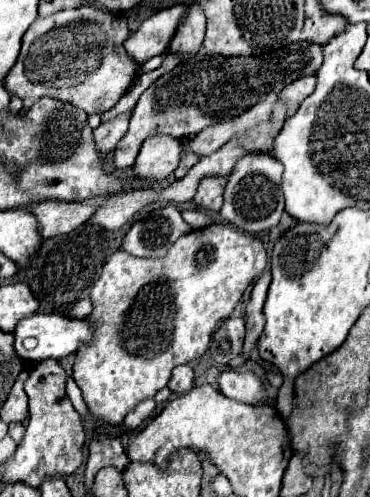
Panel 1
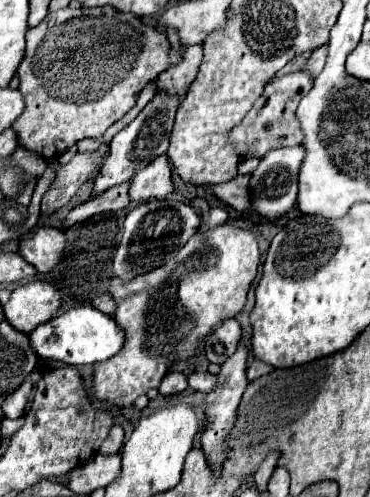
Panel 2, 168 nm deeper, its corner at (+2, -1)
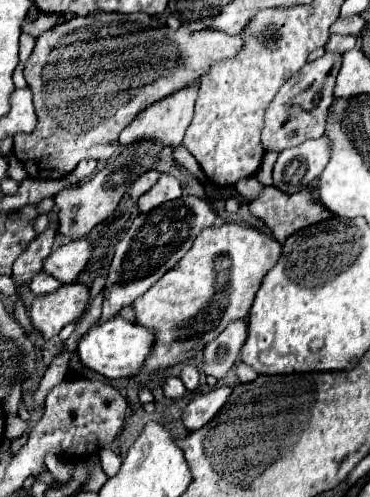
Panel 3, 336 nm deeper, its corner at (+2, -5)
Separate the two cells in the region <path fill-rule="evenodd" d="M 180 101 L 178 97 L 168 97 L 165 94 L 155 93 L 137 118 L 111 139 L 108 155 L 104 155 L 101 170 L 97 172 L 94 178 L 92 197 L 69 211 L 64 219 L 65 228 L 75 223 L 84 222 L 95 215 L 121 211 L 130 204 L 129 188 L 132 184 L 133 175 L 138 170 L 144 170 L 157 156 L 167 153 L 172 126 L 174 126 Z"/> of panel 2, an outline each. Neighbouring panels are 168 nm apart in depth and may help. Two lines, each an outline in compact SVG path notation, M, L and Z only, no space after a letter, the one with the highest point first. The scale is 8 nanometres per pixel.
M155 93L137 118L111 139L108 155L104 155L101 170L94 178L92 197L101 195L102 192L116 186L116 184L121 184L126 180L132 181L133 175L138 170L144 170L157 156L166 155L180 101L178 97Z
M126 180L108 188L101 195L91 197L83 204L69 211L64 219L65 228L75 223L84 222L88 218L106 212L118 212L130 204L129 188L132 181Z

